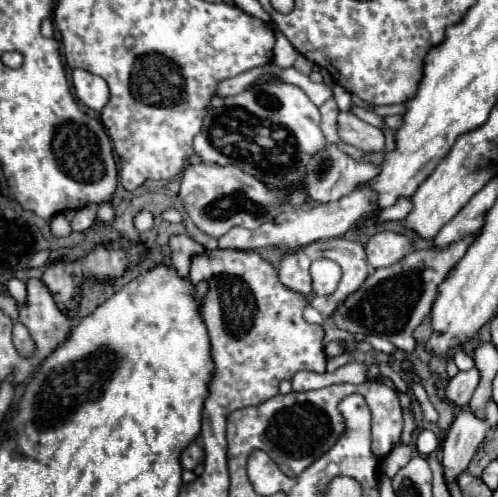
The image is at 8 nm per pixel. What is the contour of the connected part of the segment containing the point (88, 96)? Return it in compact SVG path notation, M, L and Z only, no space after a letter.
M74 69L72 83L74 83L78 99L86 107L90 107L94 111L104 109L104 105L110 99L110 89L108 89L108 85L106 85L106 81L102 77L92 75L92 73L84 71L84 69Z

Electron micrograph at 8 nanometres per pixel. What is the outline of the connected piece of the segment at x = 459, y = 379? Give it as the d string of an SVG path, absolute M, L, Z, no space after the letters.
M476 367L470 371L458 371L458 375L454 375L444 389L446 401L454 403L456 407L466 407L478 387L478 381L480 381L480 373Z

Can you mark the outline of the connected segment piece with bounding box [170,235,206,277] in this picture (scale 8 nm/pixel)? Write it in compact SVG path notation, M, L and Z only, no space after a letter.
M174 235L170 239L170 249L172 249L172 263L178 269L180 277L186 277L190 273L190 263L194 255L204 255L206 247L196 243L194 239L186 235Z

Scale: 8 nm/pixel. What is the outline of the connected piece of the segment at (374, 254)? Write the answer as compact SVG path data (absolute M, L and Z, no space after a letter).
M396 231L374 233L366 243L368 263L374 269L394 265L404 255L408 255L412 249L414 249L412 239L406 233L396 233Z

